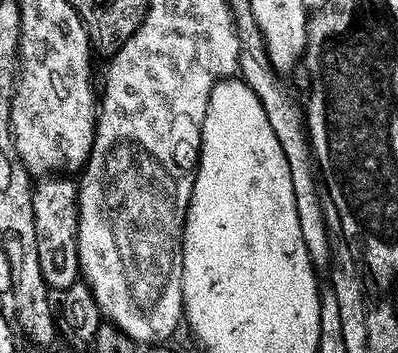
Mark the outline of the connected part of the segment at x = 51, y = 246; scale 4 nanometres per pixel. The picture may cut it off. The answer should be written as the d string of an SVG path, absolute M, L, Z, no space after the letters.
M43 178L34 185L31 193L33 218L37 230L37 262L41 262L41 278L48 289L64 290L80 279L77 254L77 226L79 225L79 198L77 184L71 180Z

